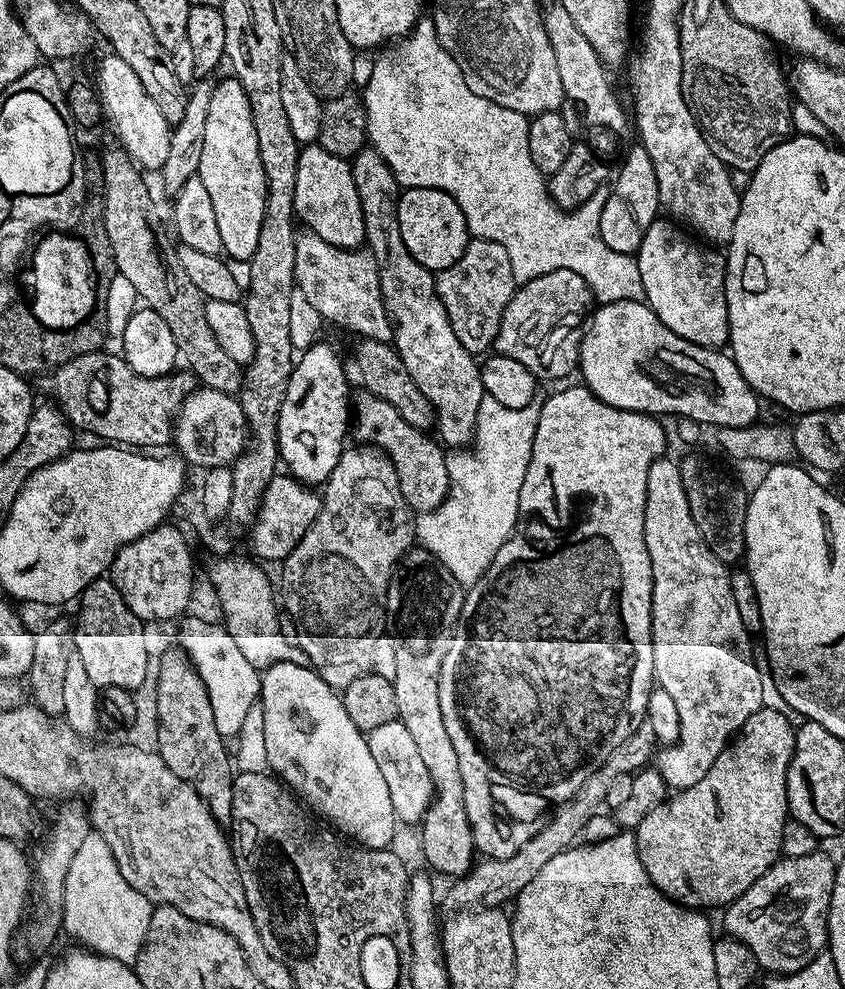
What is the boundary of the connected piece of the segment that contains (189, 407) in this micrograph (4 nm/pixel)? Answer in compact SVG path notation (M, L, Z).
M200 386L182 402L174 421L174 448L191 467L193 464L199 470L227 468L246 451L247 446L248 423L236 396Z

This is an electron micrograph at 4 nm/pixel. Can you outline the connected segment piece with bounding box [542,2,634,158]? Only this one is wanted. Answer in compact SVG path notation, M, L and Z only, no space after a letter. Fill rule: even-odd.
M559 2L543 9L544 29L554 46L554 58L558 58L558 74L562 77L562 90L565 97L576 103L580 109L583 123L590 129L601 128L612 135L612 152L616 158L623 157L624 153L634 144L634 128L630 123L629 113L620 105L616 92L612 89L612 80L608 77L609 69L598 58L594 46L582 38L582 30L574 26L574 18L562 10Z

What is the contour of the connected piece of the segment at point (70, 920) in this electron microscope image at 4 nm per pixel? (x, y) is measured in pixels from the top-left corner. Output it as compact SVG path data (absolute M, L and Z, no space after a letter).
M81 854L76 857L74 862L70 862L70 874L66 874L66 894L64 895L64 922L62 925L65 933L69 932L74 939L77 940L77 945L83 946L89 952L96 952L100 956L112 958L129 966L135 965L138 954L144 945L146 934L150 930L150 918L152 917L153 904L149 902L142 894L138 894L138 890L134 890L134 886L130 886L130 882L126 882L126 878L122 878L122 874L118 870L118 862L114 862L114 858L107 854L101 856L88 856L89 854Z

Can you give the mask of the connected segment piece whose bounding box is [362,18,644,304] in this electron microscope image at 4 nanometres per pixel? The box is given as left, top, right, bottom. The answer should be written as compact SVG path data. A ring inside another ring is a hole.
M432 19L417 20L407 36L384 51L375 57L373 74L369 84L362 89L362 99L371 147L382 154L401 189L437 188L450 194L454 202L462 206L469 233L477 240L498 242L498 246L510 254L512 273L518 282L554 270L574 270L574 274L586 278L593 297L600 304L644 300L642 274L635 255L610 250L600 237L602 206L609 197L607 185L598 188L576 211L564 211L558 207L548 194L545 173L540 172L530 158L529 117L506 110L506 106L498 106L498 102L490 102L490 98L482 98L466 86L458 62L444 49L442 42L438 42Z

